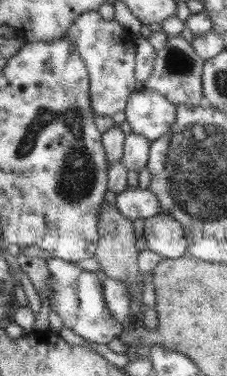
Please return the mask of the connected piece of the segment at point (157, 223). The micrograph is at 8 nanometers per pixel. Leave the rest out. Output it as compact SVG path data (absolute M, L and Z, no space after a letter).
M159 212L143 219L146 249L162 258L176 259L186 255L186 242L181 225L169 215Z

